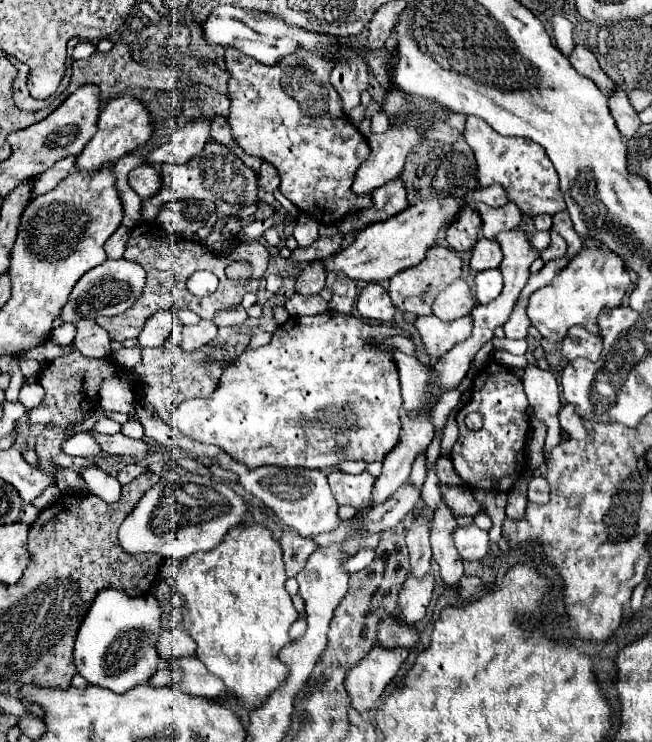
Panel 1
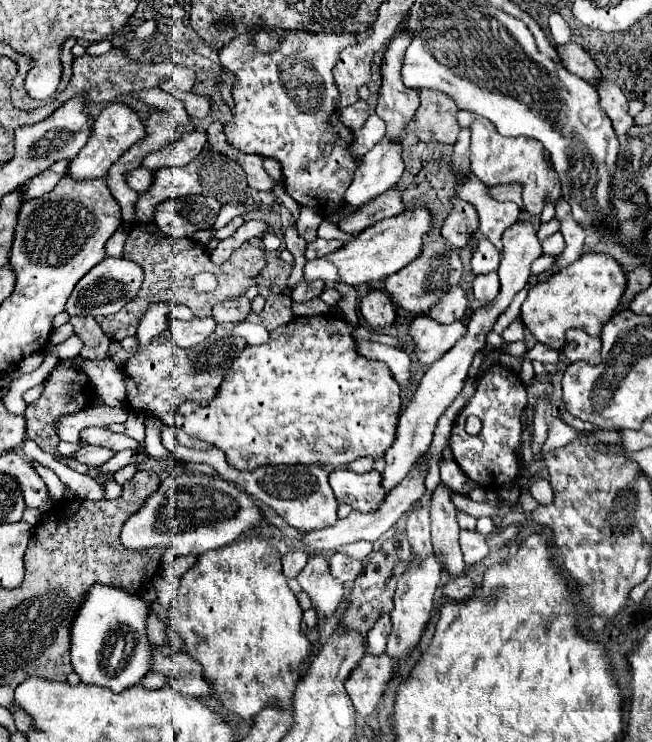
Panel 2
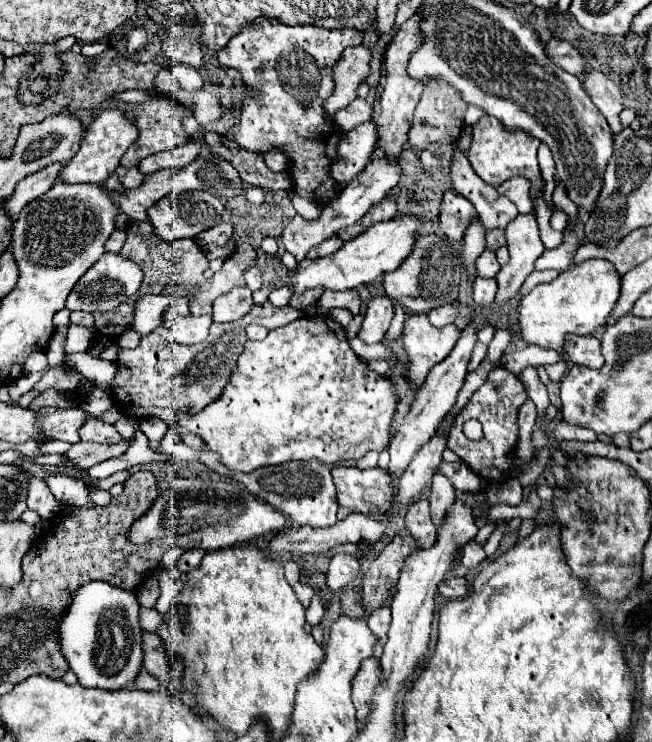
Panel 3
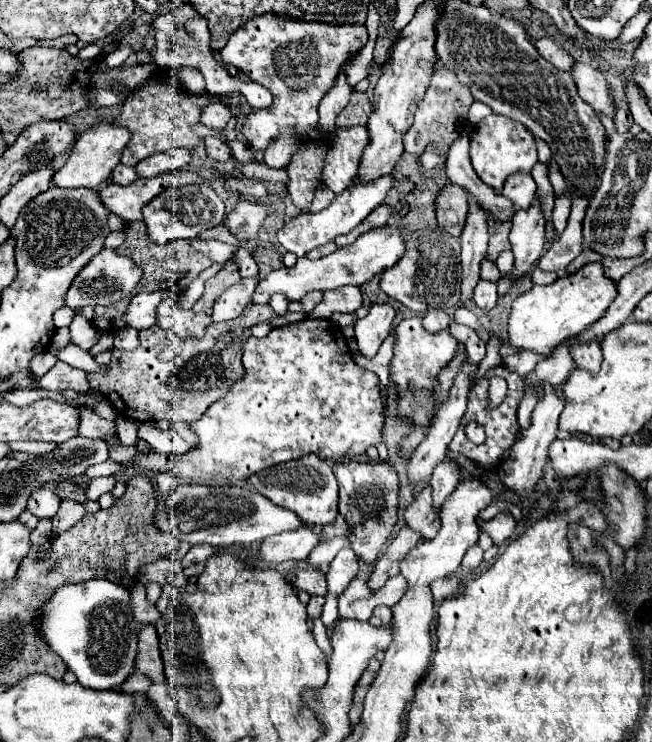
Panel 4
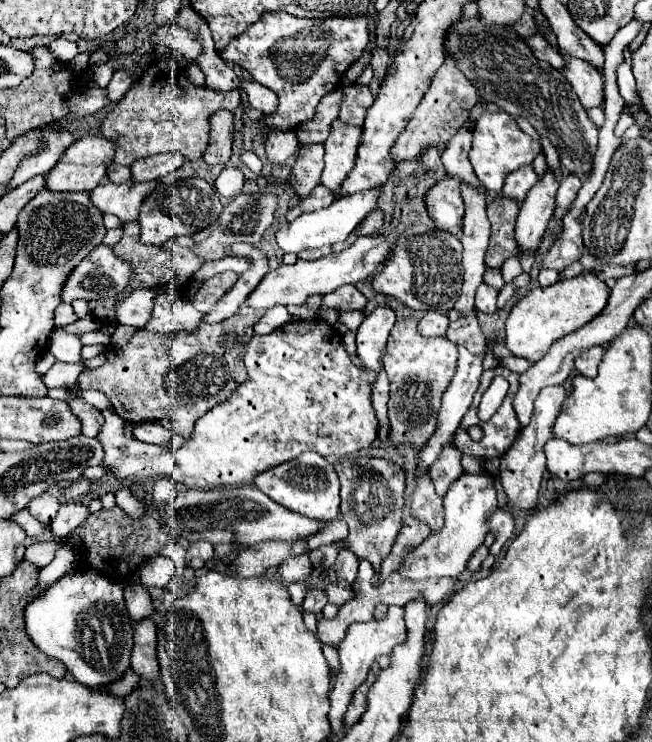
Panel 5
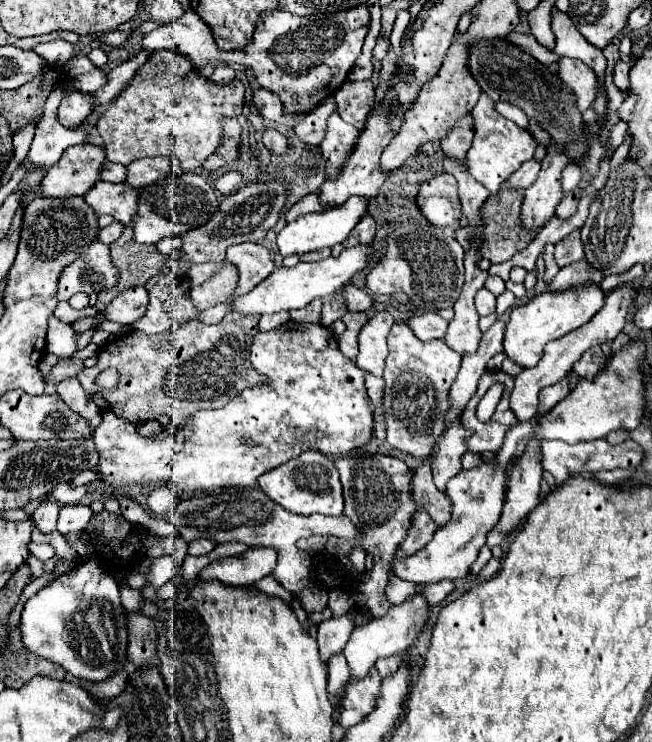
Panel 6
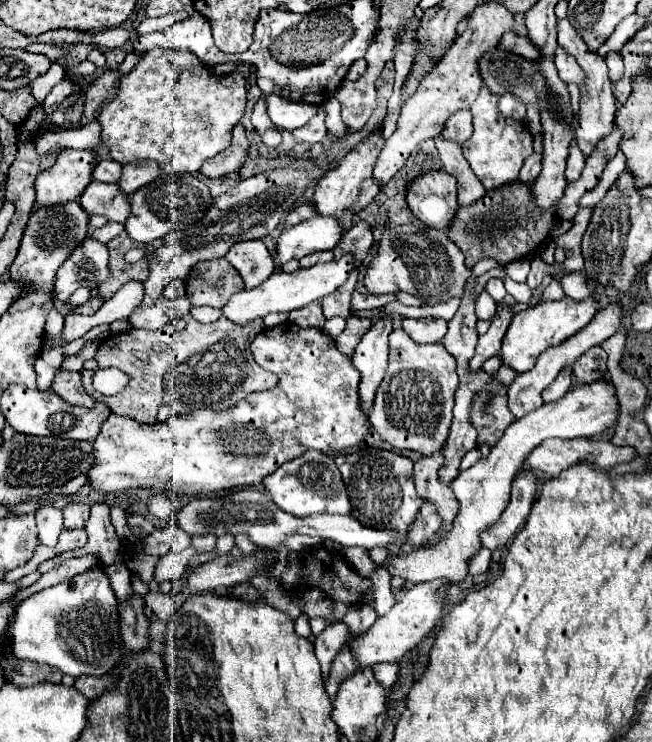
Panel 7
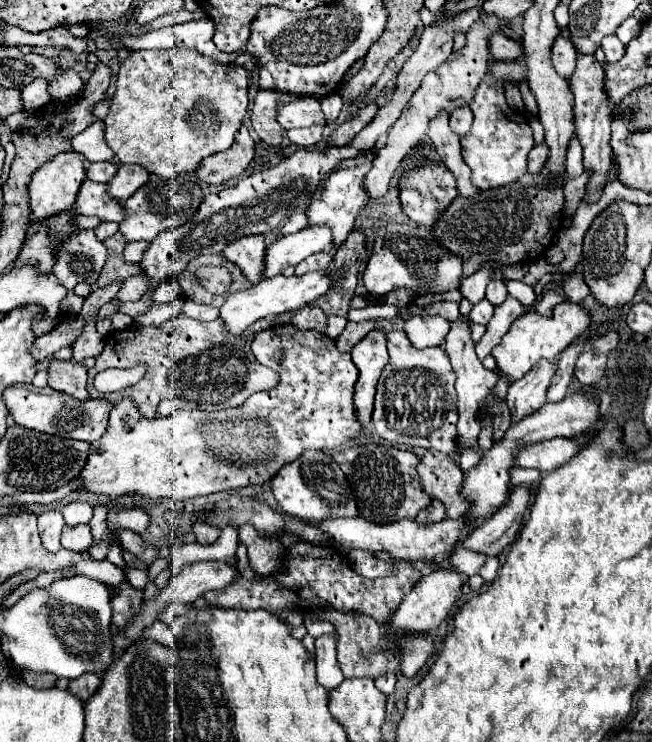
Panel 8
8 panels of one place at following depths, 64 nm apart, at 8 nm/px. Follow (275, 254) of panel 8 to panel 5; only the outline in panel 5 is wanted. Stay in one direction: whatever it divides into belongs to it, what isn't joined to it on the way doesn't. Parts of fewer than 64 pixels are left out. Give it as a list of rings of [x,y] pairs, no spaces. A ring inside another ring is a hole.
[[[378,188],[376,190],[366,190],[366,192],[356,192],[350,194],[348,198],[338,198],[334,200],[328,208],[316,210],[310,214],[300,214],[294,222],[284,224],[276,232],[276,242],[282,248],[284,254],[300,254],[302,250],[308,248],[322,248],[322,246],[332,246],[336,242],[344,242],[348,234],[366,218],[376,208],[376,198],[378,198]]]

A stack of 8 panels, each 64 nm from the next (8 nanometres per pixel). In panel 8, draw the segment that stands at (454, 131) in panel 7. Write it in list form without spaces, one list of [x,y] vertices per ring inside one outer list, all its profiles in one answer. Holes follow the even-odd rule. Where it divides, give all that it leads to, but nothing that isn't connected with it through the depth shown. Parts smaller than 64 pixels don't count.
[[[462,106],[462,108],[456,108],[452,114],[450,114],[450,126],[454,132],[468,132],[470,126],[472,126],[472,110],[468,106]]]

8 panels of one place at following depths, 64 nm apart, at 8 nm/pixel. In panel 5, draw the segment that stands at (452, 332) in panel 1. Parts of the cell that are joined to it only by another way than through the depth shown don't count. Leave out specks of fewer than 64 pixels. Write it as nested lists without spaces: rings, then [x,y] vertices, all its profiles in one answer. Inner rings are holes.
[[[416,318],[398,320],[388,338],[388,352],[384,356],[384,370],[390,380],[390,442],[410,446],[416,454],[424,448],[428,438],[436,430],[436,420],[442,404],[442,394],[446,392],[458,362],[458,350],[444,336],[424,338],[416,332]]]

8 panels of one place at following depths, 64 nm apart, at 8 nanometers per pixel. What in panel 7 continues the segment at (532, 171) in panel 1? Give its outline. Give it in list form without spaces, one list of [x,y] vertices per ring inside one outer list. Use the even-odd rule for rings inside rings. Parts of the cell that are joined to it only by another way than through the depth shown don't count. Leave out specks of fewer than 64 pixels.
[[[482,86],[470,110],[474,116],[474,134],[468,138],[468,142],[462,144],[462,152],[470,168],[474,170],[476,178],[482,182],[486,190],[494,190],[496,186],[514,182],[518,178],[524,160],[528,158],[528,154],[532,154],[530,130],[526,128],[524,122],[502,116],[502,112],[498,110],[498,96],[492,94],[490,88],[486,86]]]

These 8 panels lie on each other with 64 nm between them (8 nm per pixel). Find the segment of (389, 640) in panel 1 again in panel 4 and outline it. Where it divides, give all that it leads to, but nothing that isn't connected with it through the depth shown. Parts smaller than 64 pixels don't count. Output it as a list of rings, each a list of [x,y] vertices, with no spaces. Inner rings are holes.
[[[380,606],[380,608],[376,608],[376,610],[374,610],[374,616],[370,618],[370,624],[382,626],[382,624],[386,624],[390,618],[392,618],[392,612],[390,612],[390,608],[386,608],[386,606]]]

